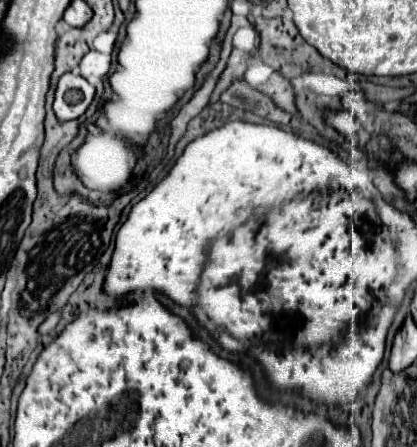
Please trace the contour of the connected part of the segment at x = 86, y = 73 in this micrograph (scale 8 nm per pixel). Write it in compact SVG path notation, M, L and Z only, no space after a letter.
M90 51L90 53L86 53L82 57L80 75L86 81L90 81L92 85L102 81L108 73L110 73L110 55L104 55L104 53L98 53L98 51Z

